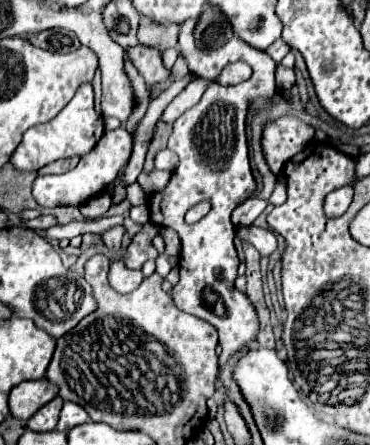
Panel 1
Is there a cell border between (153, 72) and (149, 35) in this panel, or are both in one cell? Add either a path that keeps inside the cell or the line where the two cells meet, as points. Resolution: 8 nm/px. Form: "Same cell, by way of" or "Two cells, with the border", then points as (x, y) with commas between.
Two cells, with the border (140, 44), (146, 45), (147, 47), (159, 49), (159, 51), (161, 52)

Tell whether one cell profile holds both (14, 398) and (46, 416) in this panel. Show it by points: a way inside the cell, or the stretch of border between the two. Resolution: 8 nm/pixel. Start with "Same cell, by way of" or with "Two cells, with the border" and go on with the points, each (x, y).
Two cells, with the border (27, 422), (43, 405), (59, 396)

